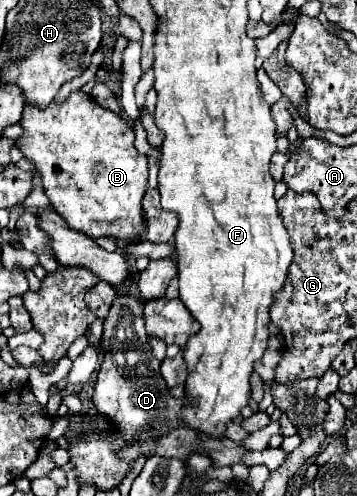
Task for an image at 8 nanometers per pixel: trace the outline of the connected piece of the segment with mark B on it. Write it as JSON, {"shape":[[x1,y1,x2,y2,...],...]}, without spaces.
{"shape":[[76,90,70,92,64,102,54,100,48,108,26,104,20,126,24,132,16,140,16,148,28,162,34,164,52,208,68,222,68,226,88,234,94,240,100,236,134,238,144,232,142,198,148,184,148,160,136,150,134,130,120,114,102,108,92,94]]}

